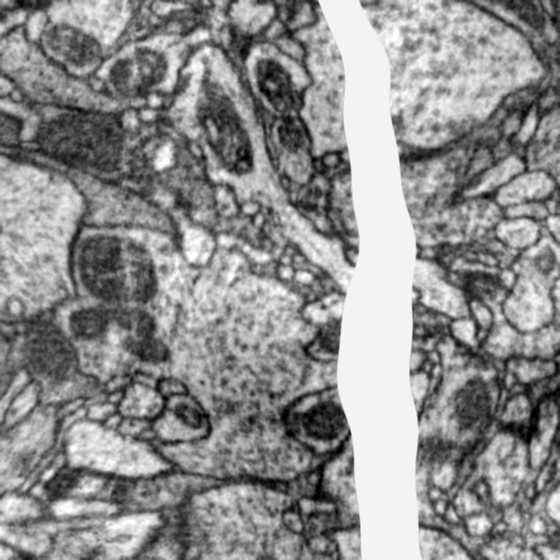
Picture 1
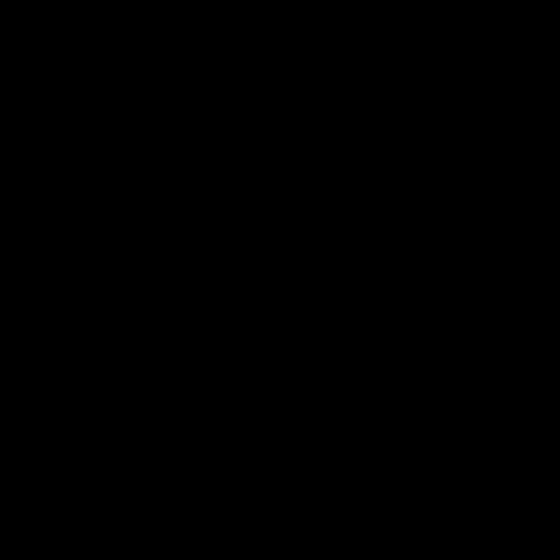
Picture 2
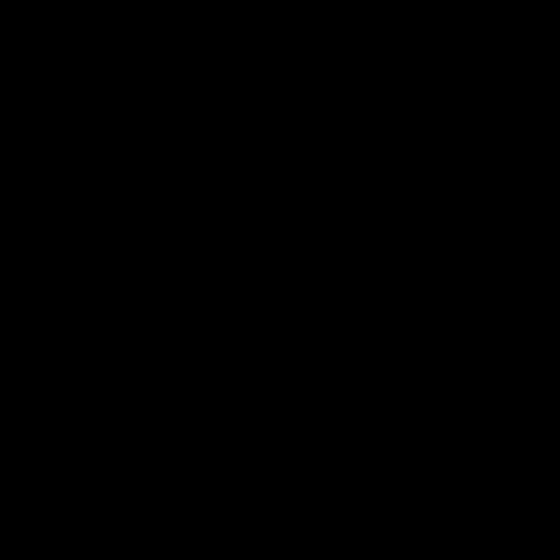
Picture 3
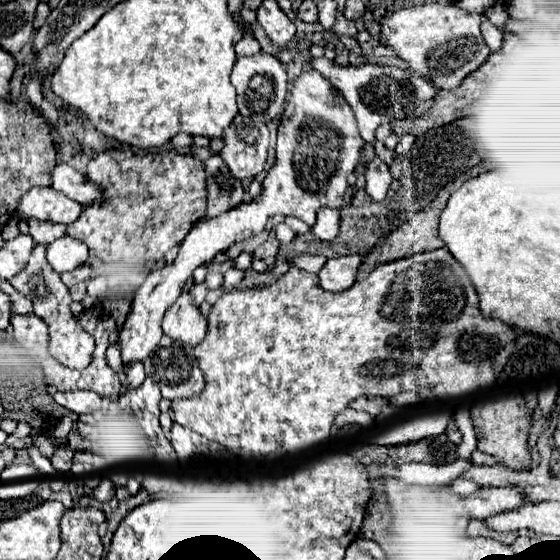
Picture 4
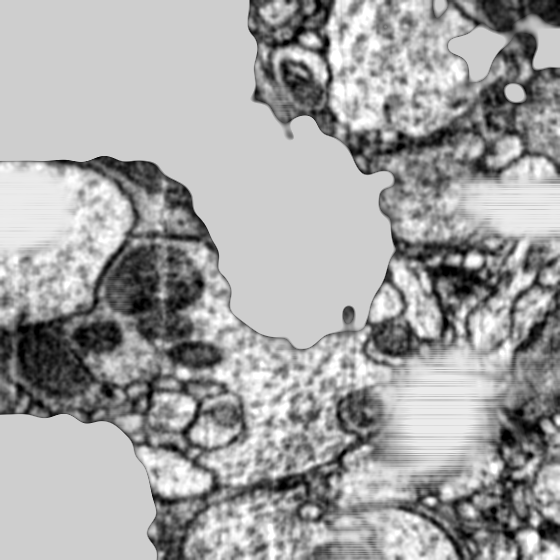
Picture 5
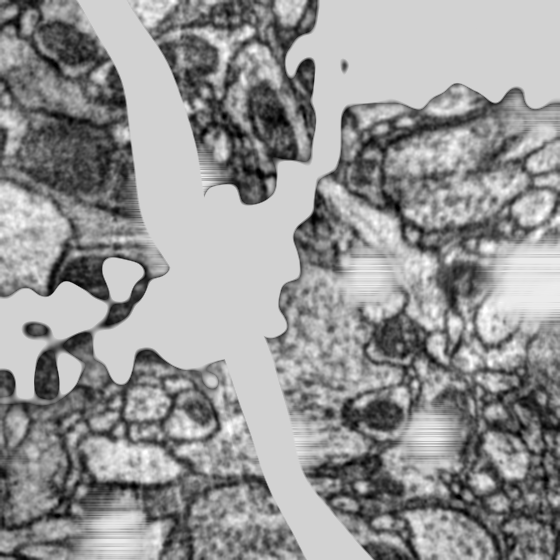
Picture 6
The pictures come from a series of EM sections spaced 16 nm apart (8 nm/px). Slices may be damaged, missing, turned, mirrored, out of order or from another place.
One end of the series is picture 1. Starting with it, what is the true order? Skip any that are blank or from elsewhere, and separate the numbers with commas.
1, 6, 4, 5

